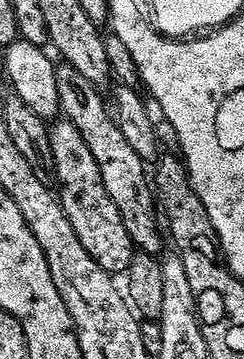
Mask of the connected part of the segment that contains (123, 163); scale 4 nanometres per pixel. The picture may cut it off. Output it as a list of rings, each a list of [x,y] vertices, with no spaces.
[[[58,62],[56,69],[55,79],[59,85],[59,99],[61,101],[60,114],[69,119],[71,125],[75,125],[75,129],[79,129],[83,141],[87,141],[87,149],[91,149],[91,157],[95,157],[95,165],[99,165],[99,177],[103,177],[103,185],[107,189],[111,201],[115,201],[115,207],[119,209],[119,217],[123,217],[123,225],[127,225],[127,233],[131,237],[134,248],[146,255],[160,256],[162,254],[163,223],[159,218],[159,207],[155,202],[155,192],[151,186],[150,176],[147,173],[145,176],[146,160],[141,159],[139,153],[135,153],[135,149],[131,149],[131,144],[123,138],[123,133],[119,133],[117,120],[113,118],[106,100],[105,103],[101,100],[101,95],[97,92],[100,91],[98,86],[87,81],[87,77],[83,77],[83,73],[79,73],[79,69],[75,69],[70,63]]]

